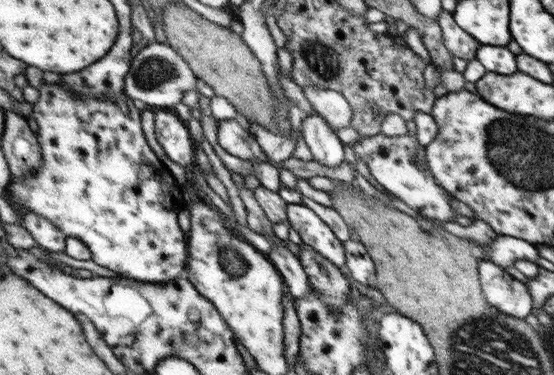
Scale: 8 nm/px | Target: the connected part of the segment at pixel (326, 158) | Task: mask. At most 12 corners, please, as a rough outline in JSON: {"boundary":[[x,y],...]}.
{"boundary":[[316,112],[302,122],[314,162],[337,168],[344,147]]}

